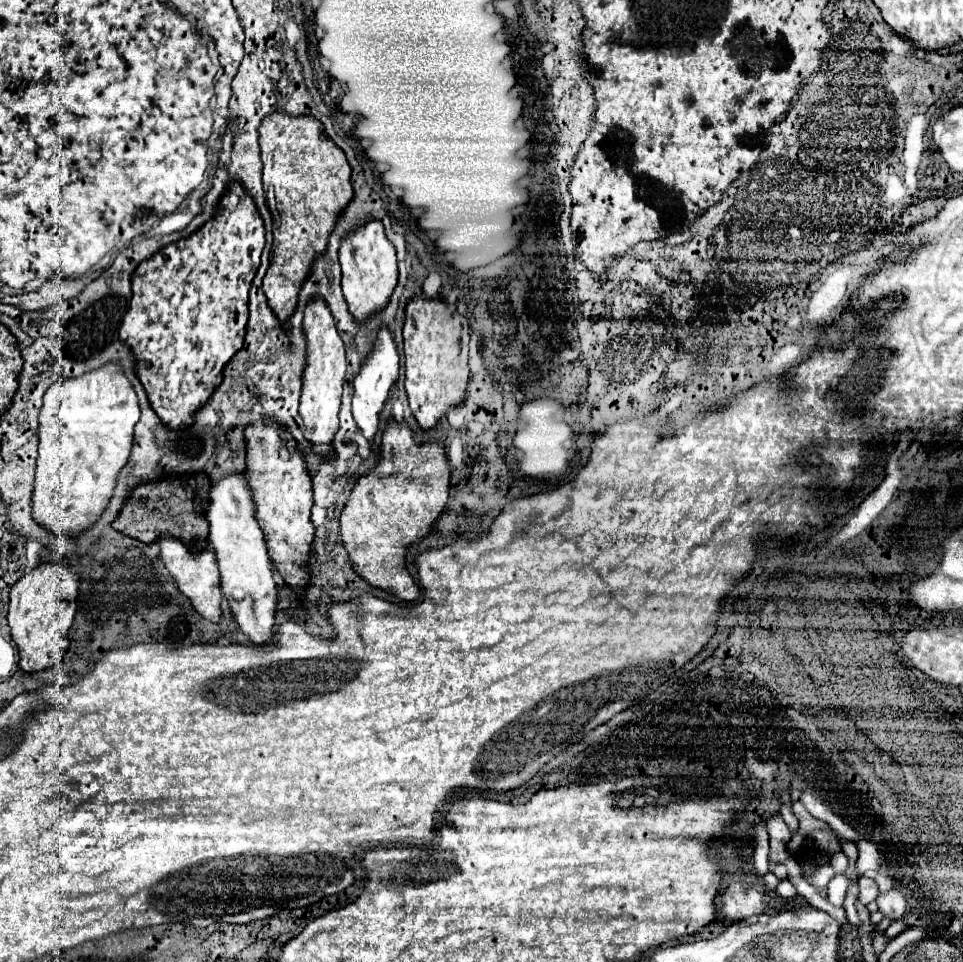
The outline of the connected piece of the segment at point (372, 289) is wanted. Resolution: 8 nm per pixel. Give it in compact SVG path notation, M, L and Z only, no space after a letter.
M368 222L348 234L342 240L340 248L342 264L342 292L348 302L348 310L356 322L364 322L370 316L384 310L390 302L390 296L398 284L398 264L396 250L384 234L382 222Z

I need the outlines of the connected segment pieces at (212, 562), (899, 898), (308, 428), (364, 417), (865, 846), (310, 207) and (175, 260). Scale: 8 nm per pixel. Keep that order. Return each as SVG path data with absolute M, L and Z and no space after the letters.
M160 540L160 558L168 568L170 576L178 584L180 592L190 600L192 608L210 622L220 622L222 616L222 592L220 592L220 574L216 558L210 550L204 552L188 552L180 540Z
M892 888L888 894L880 894L876 898L876 904L878 904L882 916L886 916L890 920L900 920L904 916L906 900L904 900L904 896L896 888Z
M314 300L304 310L304 330L308 336L308 366L304 370L302 398L300 398L300 416L304 420L304 438L312 444L312 450L318 456L330 458L334 454L332 442L340 428L340 396L346 374L346 356L344 342L338 336L330 308L322 300Z
M382 328L378 334L378 342L376 348L372 352L372 356L362 364L360 374L354 378L354 400L352 400L352 414L356 420L358 430L364 434L364 438L368 442L374 440L374 434L378 430L378 422L380 422L380 412L390 396L392 386L398 382L398 352L396 352L396 344L388 332L388 328Z
M858 842L858 862L856 862L856 870L860 874L868 872L870 868L880 868L880 852L878 846L872 842Z
M274 112L266 116L260 126L260 150L262 150L262 184L266 192L266 202L274 222L274 246L270 254L270 268L264 276L262 290L266 294L270 310L276 314L278 320L286 322L298 304L298 294L308 278L312 264L318 256L322 256L328 248L328 238L334 232L338 216L344 212L348 202L354 198L354 190L350 184L350 164L344 152L324 134L322 124L312 116L282 116Z
M230 184L214 220L186 240L162 248L136 268L132 276L132 302L120 324L120 340L136 356L136 376L148 394L152 410L166 428L186 430L192 426L196 412L210 400L216 386L222 382L224 366L244 346L248 290L260 266L262 248L264 222L244 188L240 188L240 184Z

